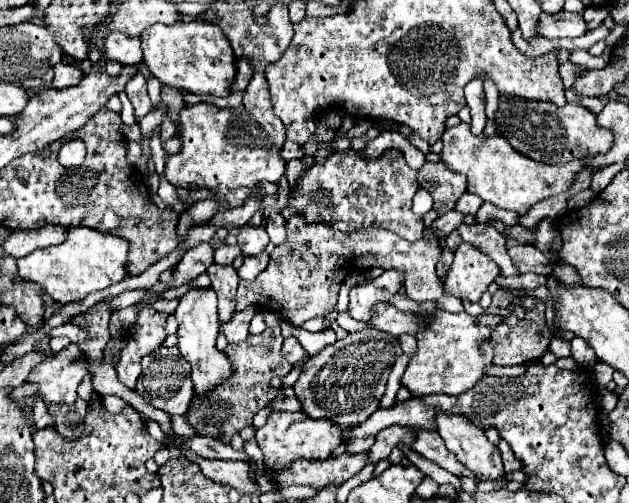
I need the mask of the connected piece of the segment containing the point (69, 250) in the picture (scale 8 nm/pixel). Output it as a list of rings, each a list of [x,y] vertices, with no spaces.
[[[70,226],[68,238],[62,244],[34,250],[28,256],[20,258],[16,264],[20,268],[20,278],[40,284],[56,302],[66,304],[66,302],[82,300],[90,292],[104,290],[110,284],[116,284],[122,278],[126,278],[126,268],[124,268],[126,258],[128,258],[126,240],[82,226]]]

